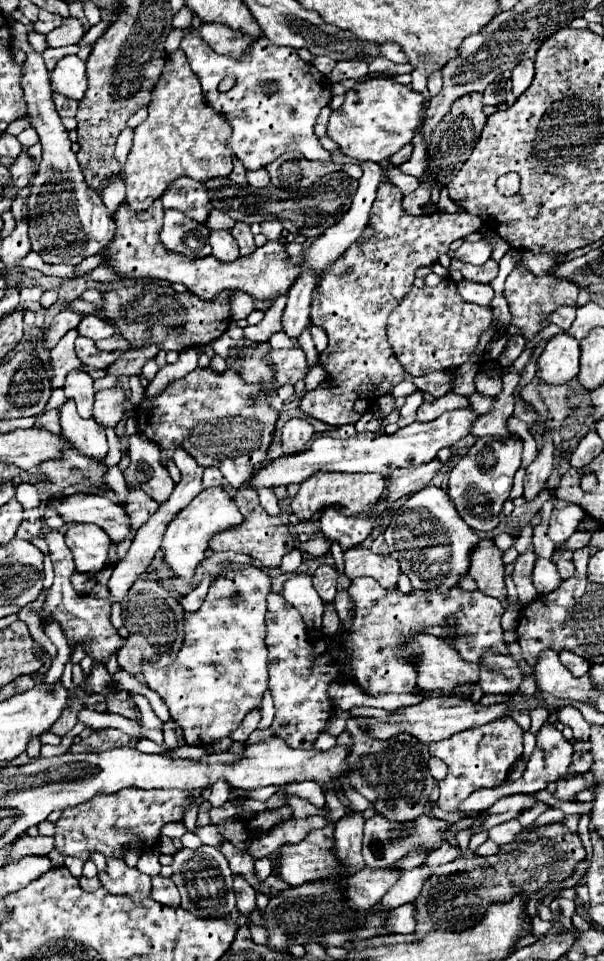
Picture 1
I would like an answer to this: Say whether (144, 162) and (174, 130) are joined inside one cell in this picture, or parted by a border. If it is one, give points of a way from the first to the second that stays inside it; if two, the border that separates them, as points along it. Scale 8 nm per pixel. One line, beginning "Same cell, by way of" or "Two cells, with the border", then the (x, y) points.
Same cell, by way of (170, 140)

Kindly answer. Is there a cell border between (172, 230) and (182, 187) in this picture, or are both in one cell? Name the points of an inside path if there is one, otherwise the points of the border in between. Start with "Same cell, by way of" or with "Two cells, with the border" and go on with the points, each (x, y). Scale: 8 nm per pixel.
Two cells, with the border (164, 209), (178, 210), (190, 219), (206, 224)

